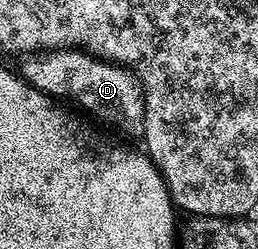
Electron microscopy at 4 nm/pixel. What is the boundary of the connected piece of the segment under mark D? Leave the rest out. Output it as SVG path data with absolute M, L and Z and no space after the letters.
M83 48L37 52L21 62L24 63L18 66L20 77L43 94L68 104L77 102L81 111L89 110L94 117L128 134L139 135L143 131L144 89L140 86L140 79L129 67L106 62Z

